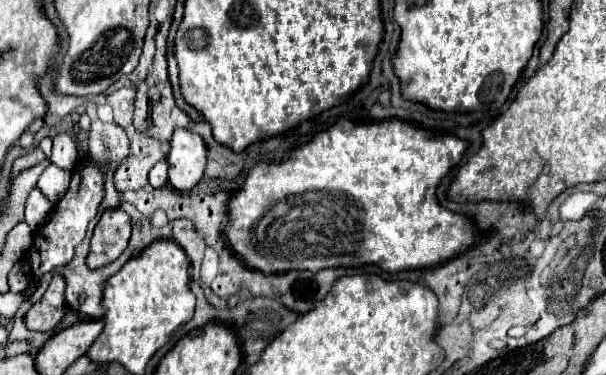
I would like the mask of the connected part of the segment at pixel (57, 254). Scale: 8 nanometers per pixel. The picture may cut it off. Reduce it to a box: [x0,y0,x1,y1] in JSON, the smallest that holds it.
[24,161,104,279]

